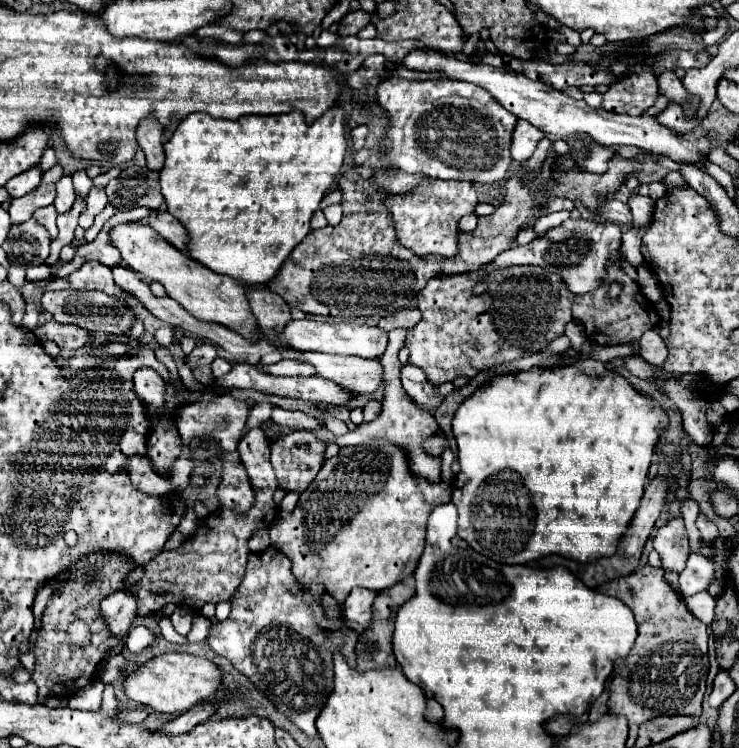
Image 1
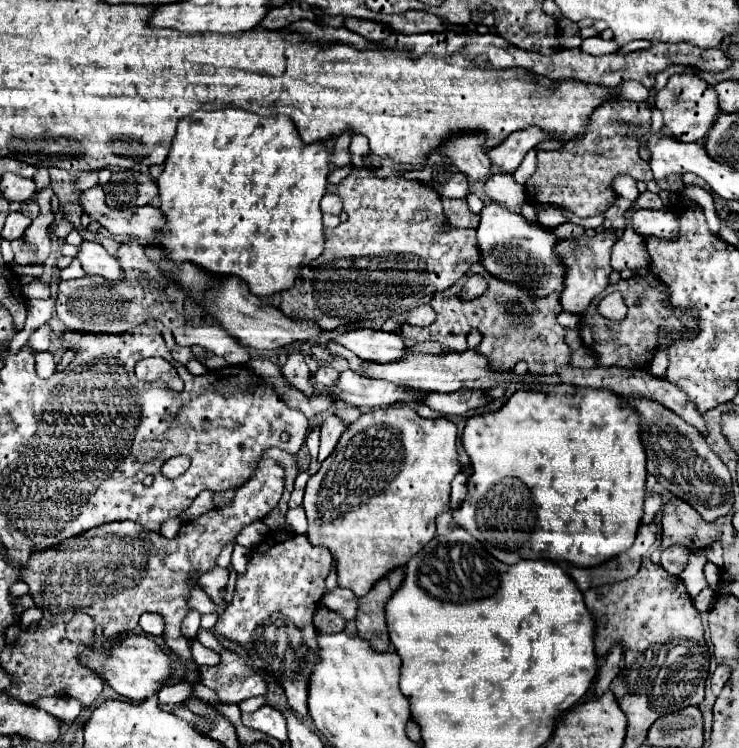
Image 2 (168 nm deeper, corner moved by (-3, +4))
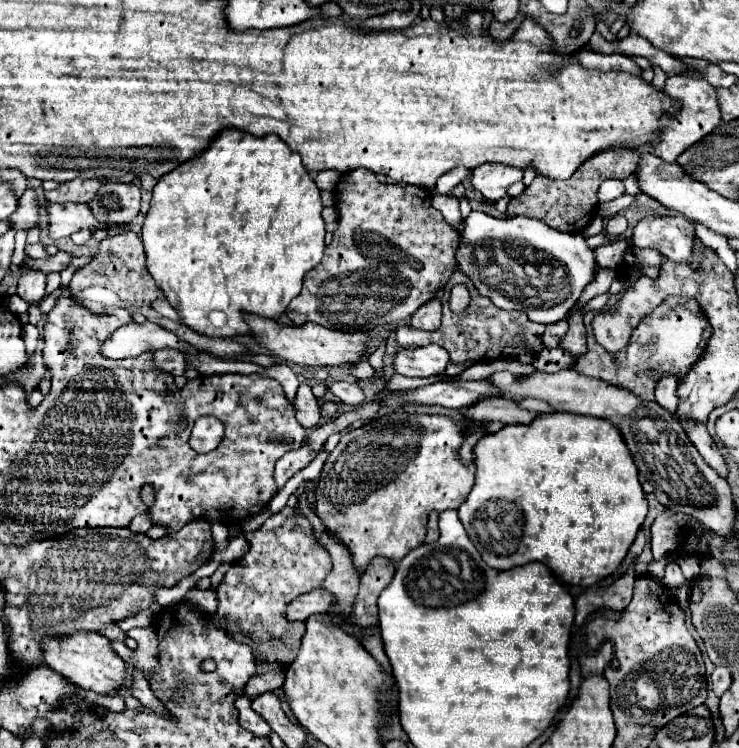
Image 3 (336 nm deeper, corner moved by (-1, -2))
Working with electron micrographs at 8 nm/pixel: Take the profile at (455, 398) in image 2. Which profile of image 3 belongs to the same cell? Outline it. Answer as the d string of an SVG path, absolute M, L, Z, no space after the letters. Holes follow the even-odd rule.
M487 400L487 404L475 404L475 408L467 408L463 414L477 422L499 420L505 424L529 424L539 416L537 412L519 408L513 400Z

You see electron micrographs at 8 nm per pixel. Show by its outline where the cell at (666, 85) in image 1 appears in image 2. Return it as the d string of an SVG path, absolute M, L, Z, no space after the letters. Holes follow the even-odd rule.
M673 74L665 88L655 94L655 106L663 112L665 130L669 130L669 134L675 138L683 138L685 142L697 142L705 138L719 110L715 88L695 74Z

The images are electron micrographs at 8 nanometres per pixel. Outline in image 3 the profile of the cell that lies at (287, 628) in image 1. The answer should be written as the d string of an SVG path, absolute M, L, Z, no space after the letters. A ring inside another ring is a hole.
M285 506L279 514L267 518L259 530L245 534L245 538L249 542L249 552L231 564L223 582L217 586L217 598L219 598L217 618L221 622L239 624L241 630L245 634L249 634L249 638L253 640L257 652L265 658L265 662L275 664L275 668L279 668L281 664L293 662L295 652L299 650L299 644L301 644L301 638L305 632L303 622L291 624L291 622L283 620L283 608L287 608L287 604L295 596L301 596L301 594L309 592L311 588L321 588L321 582L331 572L331 556L325 548L321 548L317 544L317 540L313 536L311 522L299 514L297 506L295 508Z

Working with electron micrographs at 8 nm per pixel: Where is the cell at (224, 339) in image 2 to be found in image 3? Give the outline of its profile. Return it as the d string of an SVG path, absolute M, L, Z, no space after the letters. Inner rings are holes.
M129 322L127 326L121 326L103 342L101 354L113 360L121 360L131 356L141 356L143 352L159 350L159 348L177 348L177 350L187 350L191 354L197 354L187 344L181 344L181 340L173 332L167 332L151 322L145 324Z

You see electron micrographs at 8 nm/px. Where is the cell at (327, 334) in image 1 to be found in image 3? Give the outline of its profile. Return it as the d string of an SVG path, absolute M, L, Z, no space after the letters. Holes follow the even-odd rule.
M429 344L413 350L401 350L395 356L395 370L403 376L429 378L437 374L445 374L449 364L449 352L441 346Z

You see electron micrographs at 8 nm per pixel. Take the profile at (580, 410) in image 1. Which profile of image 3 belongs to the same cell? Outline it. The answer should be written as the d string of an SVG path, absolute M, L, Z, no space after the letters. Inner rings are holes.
M555 412L555 414L539 414L539 420L535 420L535 424L509 424L503 430L499 430L495 434L487 434L477 442L475 464L477 464L475 484L473 484L473 490L469 492L465 504L459 508L459 520L461 520L463 528L467 530L471 542L479 550L481 558L491 568L507 570L513 566L525 566L529 562L541 562L561 582L587 588L587 586L593 586L593 584L605 580L607 576L611 576L619 568L619 564L627 556L627 550L633 544L633 540L635 540L635 536L647 516L647 500L645 500L645 492L641 488L641 482L637 478L637 468L627 452L627 446L623 444L623 438L619 436L619 430L613 424L607 424L607 420L575 416L569 412Z

